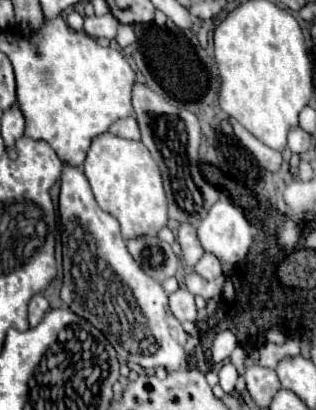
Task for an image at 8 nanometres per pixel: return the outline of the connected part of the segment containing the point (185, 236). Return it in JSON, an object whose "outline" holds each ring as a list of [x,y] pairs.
{"outline":[[[183,223],[179,227],[179,237],[177,237],[179,245],[181,245],[181,251],[183,251],[183,259],[189,267],[193,267],[203,255],[205,255],[205,249],[199,245],[199,239],[197,239],[197,233],[195,233],[195,227],[189,225],[189,223]]]}

